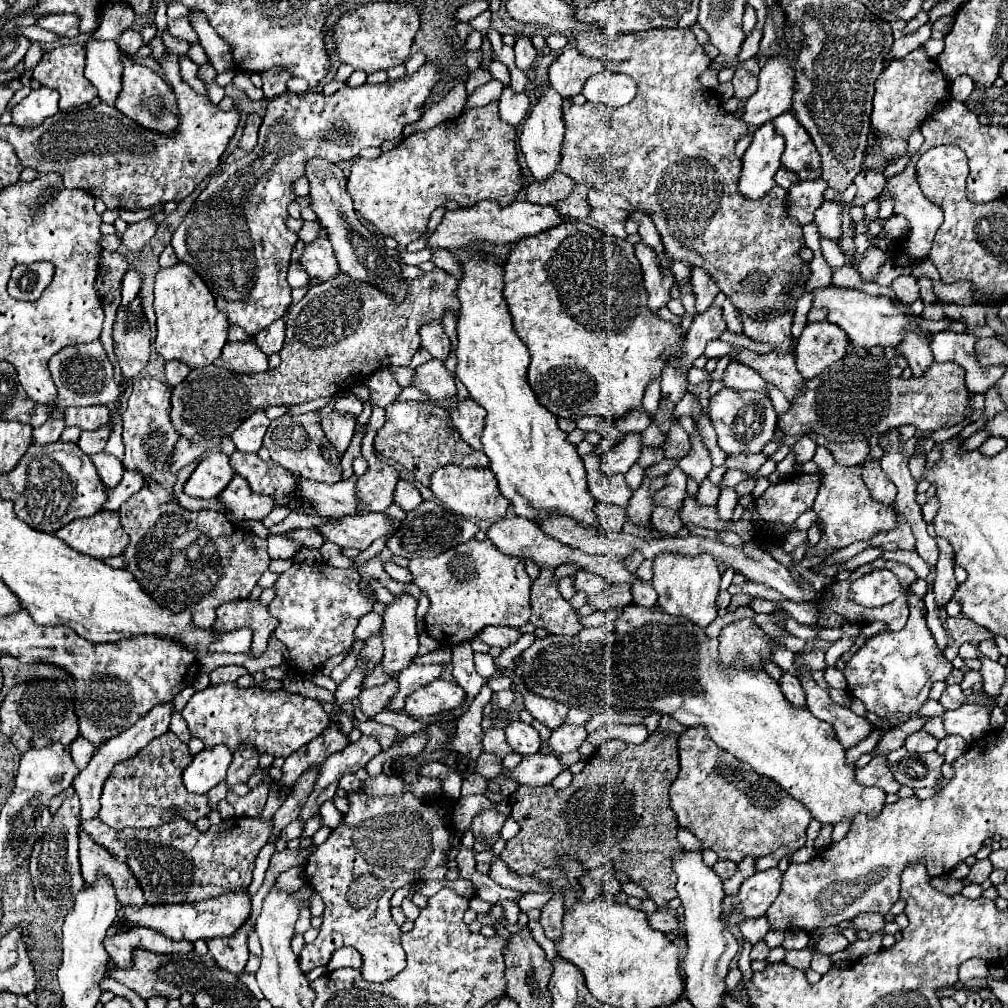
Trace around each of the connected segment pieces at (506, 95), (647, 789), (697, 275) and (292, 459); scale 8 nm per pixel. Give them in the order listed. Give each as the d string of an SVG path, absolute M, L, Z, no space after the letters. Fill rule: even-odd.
M504 88L502 96L500 96L500 118L504 122L508 122L510 126L518 126L526 120L528 116L528 108L530 108L530 100L526 94L518 94L512 88Z
M656 732L650 734L644 744L610 740L586 762L568 788L556 790L552 784L536 788L520 786L518 792L510 796L510 816L520 824L520 832L508 840L500 858L518 874L536 874L542 868L556 866L562 856L576 858L588 870L602 864L614 864L616 870L626 872L632 882L640 884L652 896L656 906L666 908L666 902L678 896L672 864L674 854L678 854L682 846L676 838L678 822L676 814L670 810L668 798L670 784L678 776L678 770L678 734L664 736L662 732Z
M692 270L692 286L694 286L694 296L696 296L696 312L704 312L716 298L718 284L706 274L706 270Z
M308 412L302 416L280 416L270 422L268 432L264 436L264 446L270 450L270 458L280 466L292 470L302 478L310 478L316 482L334 484L342 480L342 466L338 452L330 442L326 442L326 434L320 428L316 412Z

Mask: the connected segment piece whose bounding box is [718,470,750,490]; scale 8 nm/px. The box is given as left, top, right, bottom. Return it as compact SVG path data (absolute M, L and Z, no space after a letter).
M728 470L726 474L724 474L724 478L720 480L720 484L718 484L718 488L722 490L722 488L734 488L740 480L744 480L744 478L750 478L748 474L744 474L744 472L740 472L740 470Z

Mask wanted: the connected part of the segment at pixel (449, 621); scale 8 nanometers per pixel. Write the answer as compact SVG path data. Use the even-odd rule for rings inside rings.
M490 540L460 544L436 558L414 558L408 562L412 584L430 600L424 616L426 632L440 644L454 646L470 642L484 626L502 624L520 628L530 618L530 578L522 560L500 554ZM462 560L462 566L454 566Z

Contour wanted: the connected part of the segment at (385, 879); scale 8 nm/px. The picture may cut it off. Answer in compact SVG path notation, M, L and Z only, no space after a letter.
M404 792L404 794L398 794L398 796L382 796L382 798L366 798L366 796L348 796L348 802L350 802L350 812L342 818L342 824L332 830L332 834L328 836L328 840L320 846L316 846L316 850L312 852L312 856L308 858L306 862L306 868L304 868L304 876L308 880L308 884L312 884L312 888L322 896L324 900L324 922L320 926L320 932L316 936L316 940L312 944L304 944L304 950L300 954L300 968L302 972L310 972L312 968L316 966L326 966L332 958L332 954L338 950L338 948L344 948L344 946L352 946L356 950L360 950L362 958L364 958L364 964L362 964L362 978L370 980L370 982L386 982L390 978L394 978L406 964L404 960L404 950L400 946L400 928L392 920L390 913L390 898L392 894L400 888L400 886L406 886L406 884L416 884L416 882L442 882L444 888L450 888L450 890L456 890L456 894L462 894L464 898L474 898L474 884L470 880L456 880L456 882L450 882L446 880L446 870L448 870L448 852L450 852L450 804L448 800L444 800L442 796L438 798L432 798L432 800L422 800L418 798L416 794L412 792Z

